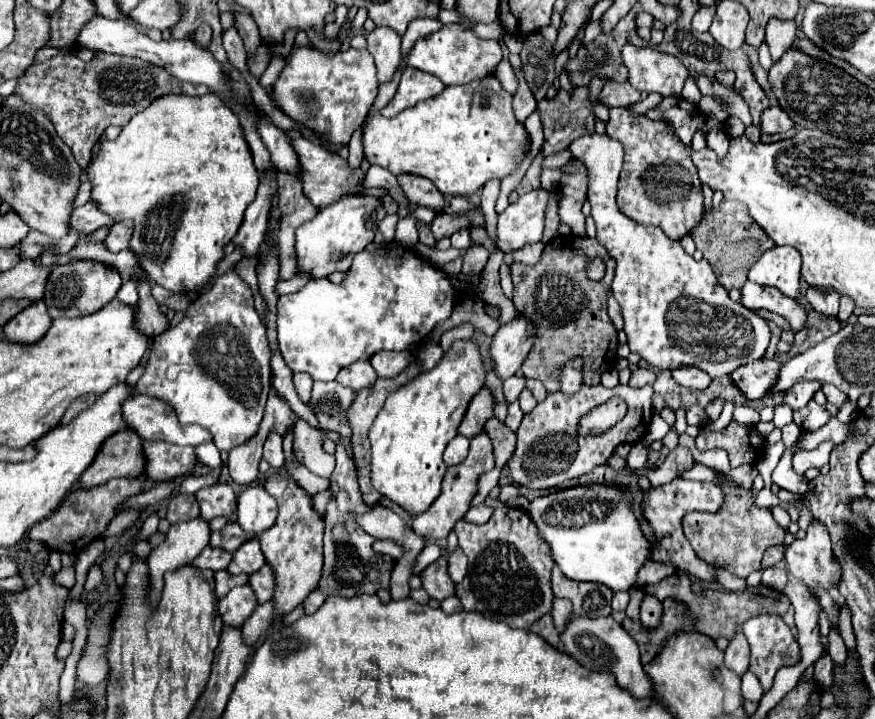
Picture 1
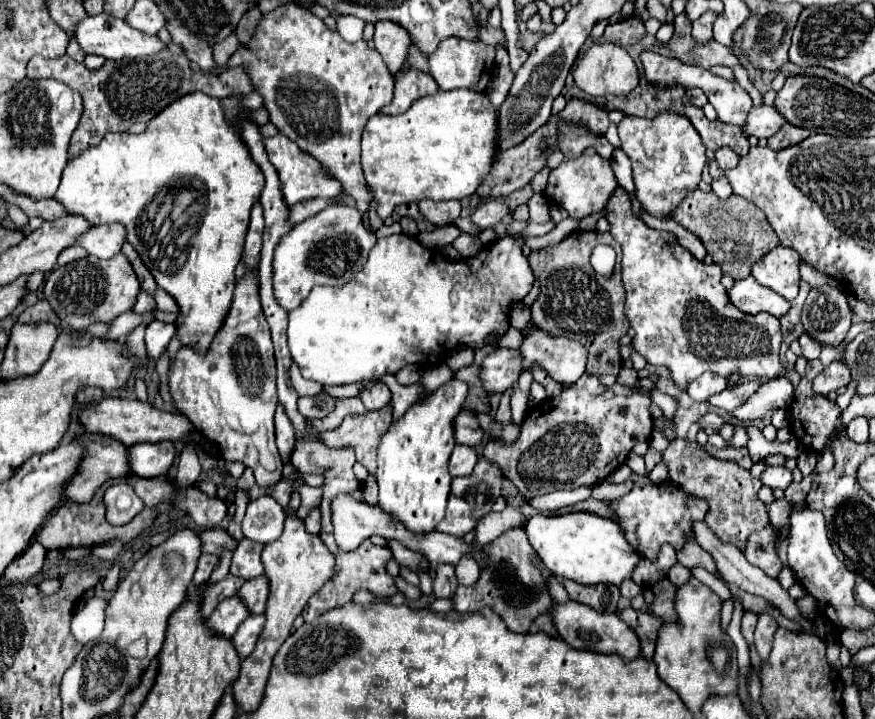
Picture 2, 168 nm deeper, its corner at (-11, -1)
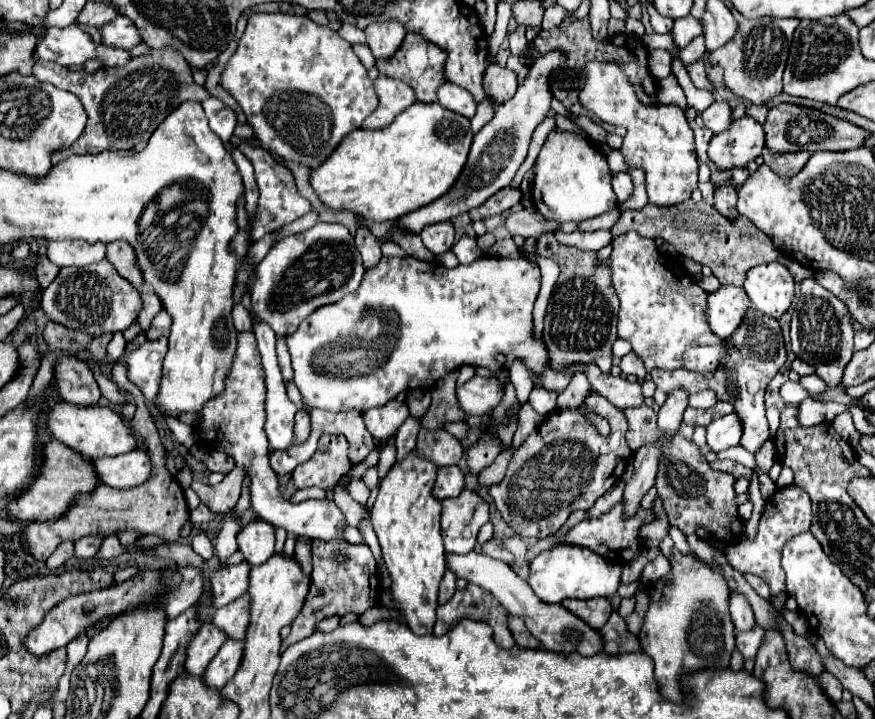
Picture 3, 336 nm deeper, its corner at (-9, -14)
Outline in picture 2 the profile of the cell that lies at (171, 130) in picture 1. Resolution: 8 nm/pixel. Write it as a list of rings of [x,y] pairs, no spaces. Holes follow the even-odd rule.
[[[196,92],[196,94],[188,94],[184,98],[178,98],[176,102],[166,106],[160,114],[156,114],[156,118],[152,118],[148,122],[148,128],[142,134],[130,134],[130,132],[112,134],[110,132],[110,134],[104,136],[104,140],[98,146],[94,146],[88,152],[72,158],[68,162],[68,168],[62,174],[62,182],[60,182],[60,188],[56,192],[56,200],[60,200],[70,214],[82,214],[92,224],[112,224],[112,222],[124,224],[126,230],[128,230],[128,242],[136,248],[136,252],[144,260],[146,268],[156,278],[158,286],[164,288],[170,296],[174,296],[174,300],[180,306],[180,316],[176,320],[176,332],[180,334],[182,344],[196,344],[200,350],[206,350],[208,342],[214,338],[214,334],[216,334],[220,322],[224,320],[224,314],[228,312],[228,306],[232,302],[234,282],[236,282],[234,268],[236,268],[236,264],[242,256],[244,234],[248,230],[250,210],[258,202],[262,190],[264,190],[264,174],[262,174],[262,170],[258,170],[256,162],[252,160],[252,154],[250,154],[248,146],[242,142],[242,138],[238,136],[234,126],[224,118],[224,110],[220,106],[220,100]]]

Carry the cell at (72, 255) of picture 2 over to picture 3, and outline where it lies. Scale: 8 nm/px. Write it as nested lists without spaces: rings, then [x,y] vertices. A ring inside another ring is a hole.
[[[40,257],[40,261],[36,263],[36,279],[40,283],[40,287],[44,289],[46,285],[50,285],[54,281],[54,277],[58,275],[58,265],[50,263],[46,257]]]

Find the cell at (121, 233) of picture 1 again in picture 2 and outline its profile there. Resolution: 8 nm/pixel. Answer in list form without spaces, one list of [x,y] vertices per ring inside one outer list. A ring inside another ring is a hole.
[[[104,224],[94,226],[88,234],[82,234],[80,246],[88,250],[88,254],[98,258],[112,258],[122,252],[126,242],[126,228],[122,224]]]

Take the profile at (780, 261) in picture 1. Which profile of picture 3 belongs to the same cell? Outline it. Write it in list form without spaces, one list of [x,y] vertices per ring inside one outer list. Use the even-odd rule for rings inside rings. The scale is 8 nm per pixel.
[[[780,261],[762,263],[746,273],[744,291],[752,301],[754,309],[780,319],[794,297],[794,277]]]

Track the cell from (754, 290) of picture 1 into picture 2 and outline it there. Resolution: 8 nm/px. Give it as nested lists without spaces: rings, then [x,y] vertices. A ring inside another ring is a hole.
[[[748,276],[744,280],[736,280],[734,288],[728,290],[730,302],[744,310],[746,314],[758,314],[758,312],[770,312],[772,316],[780,318],[790,310],[790,302],[784,300],[780,294],[772,292],[770,288],[758,284],[754,276]]]

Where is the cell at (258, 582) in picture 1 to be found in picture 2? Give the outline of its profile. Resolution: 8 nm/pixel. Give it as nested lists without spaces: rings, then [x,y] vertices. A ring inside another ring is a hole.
[[[262,574],[258,578],[248,580],[240,588],[238,596],[244,598],[244,602],[248,602],[248,608],[252,610],[252,614],[264,614],[266,602],[268,602],[268,592],[270,592],[270,584],[268,584],[268,578]]]

